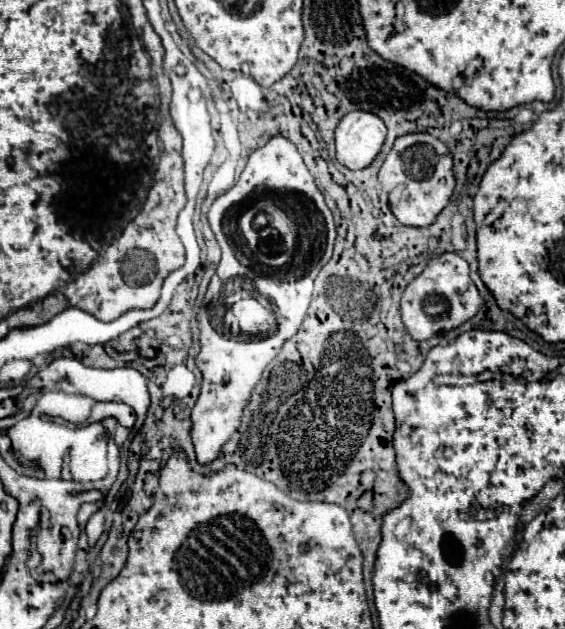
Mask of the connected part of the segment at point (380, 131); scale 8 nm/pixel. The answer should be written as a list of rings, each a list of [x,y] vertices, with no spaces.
[[[350,112],[336,128],[336,160],[350,170],[362,170],[378,156],[386,138],[384,122],[372,112]]]

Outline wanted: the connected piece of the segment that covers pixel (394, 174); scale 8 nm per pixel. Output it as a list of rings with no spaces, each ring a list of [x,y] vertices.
[[[404,134],[394,142],[390,154],[386,156],[378,180],[390,196],[392,214],[406,226],[426,228],[436,220],[436,216],[452,198],[452,154],[444,142],[430,134]]]

